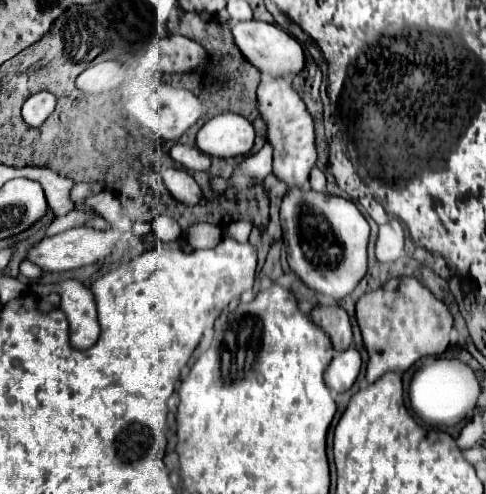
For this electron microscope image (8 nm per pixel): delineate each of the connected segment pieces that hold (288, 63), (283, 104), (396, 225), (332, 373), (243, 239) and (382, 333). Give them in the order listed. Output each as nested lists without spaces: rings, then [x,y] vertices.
[[[251,19],[251,21],[243,21],[243,23],[235,23],[231,27],[231,31],[233,31],[235,43],[239,45],[241,53],[261,73],[267,73],[271,77],[285,77],[285,75],[297,75],[305,67],[305,55],[303,55],[301,43],[295,37],[291,37],[287,31],[283,31],[281,27]]]
[[[271,79],[267,83],[261,83],[257,89],[257,101],[259,111],[267,123],[267,139],[273,145],[273,173],[287,185],[303,187],[305,183],[309,183],[309,171],[317,161],[313,119],[307,113],[305,103],[287,79]]]
[[[397,219],[379,225],[379,233],[375,241],[375,253],[379,261],[383,263],[395,261],[397,257],[403,255],[403,245],[405,245],[405,231]]]
[[[355,349],[337,353],[325,371],[325,385],[331,393],[345,393],[353,387],[361,371],[361,355]]]
[[[245,221],[229,223],[229,225],[227,225],[227,229],[225,229],[225,233],[227,233],[231,239],[239,241],[239,243],[247,243],[249,233],[251,233],[251,225],[247,225]]]
[[[395,277],[395,279],[389,279],[383,287],[361,295],[359,301],[355,303],[355,315],[357,315],[357,325],[361,329],[363,347],[369,355],[369,361],[367,361],[367,381],[369,383],[377,381],[381,375],[389,371],[407,371],[421,357],[441,355],[449,347],[453,315],[449,313],[449,307],[439,297],[435,297],[417,277]]]

